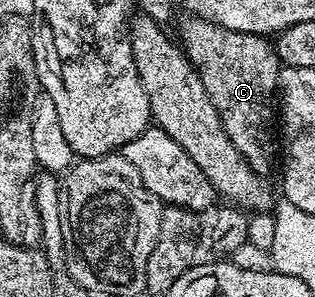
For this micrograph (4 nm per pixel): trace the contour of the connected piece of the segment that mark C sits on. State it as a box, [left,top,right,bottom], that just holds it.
[178,16,281,175]

